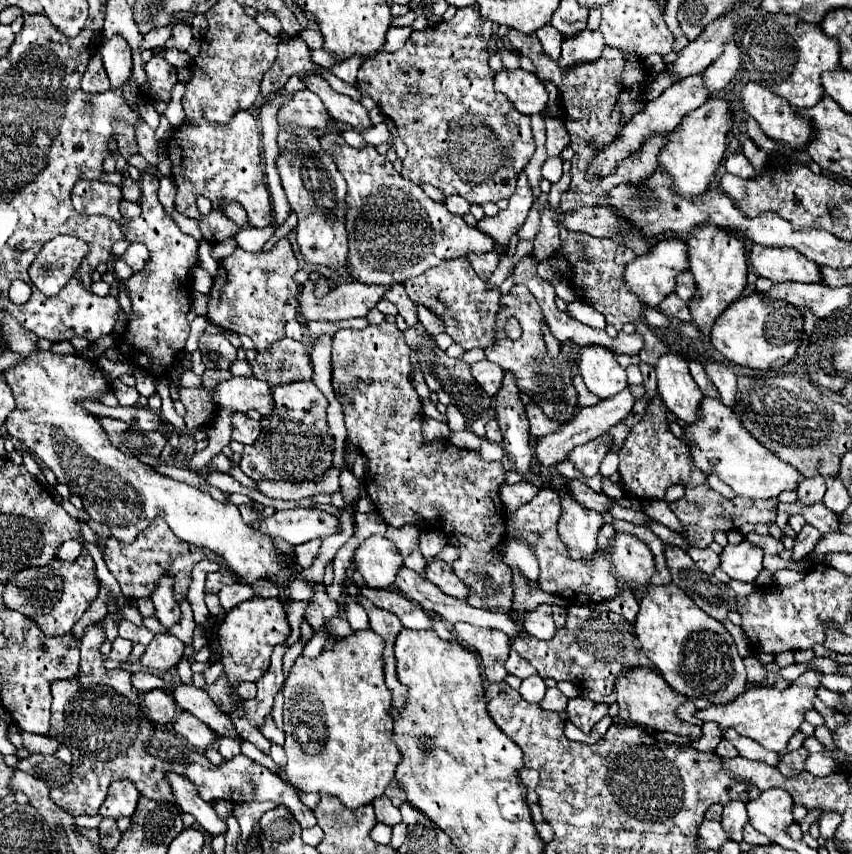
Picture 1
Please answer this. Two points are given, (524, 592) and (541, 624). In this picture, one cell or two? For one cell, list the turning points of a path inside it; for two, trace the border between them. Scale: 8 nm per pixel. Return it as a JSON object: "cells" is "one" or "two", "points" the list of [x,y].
{"cells":"two","points":[[523,628],[524,619],[526,618],[526,615],[530,613],[530,611],[536,610],[536,607],[539,607],[543,604],[550,604],[551,606]]}

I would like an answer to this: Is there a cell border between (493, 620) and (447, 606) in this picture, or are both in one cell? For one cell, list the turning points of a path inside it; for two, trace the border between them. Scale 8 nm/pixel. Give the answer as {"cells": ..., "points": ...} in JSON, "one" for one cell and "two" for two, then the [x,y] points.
{"cells":"one","points":[[470,618]]}

